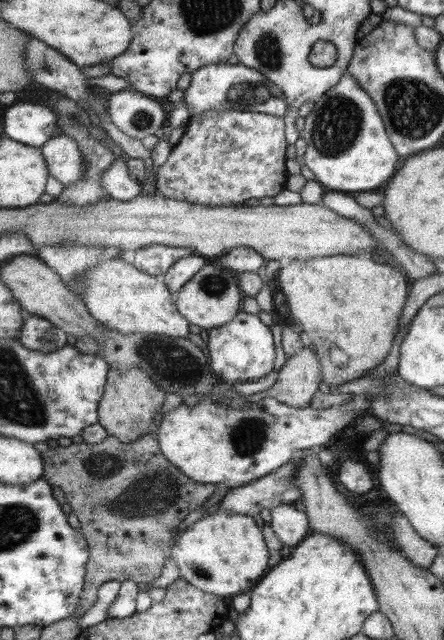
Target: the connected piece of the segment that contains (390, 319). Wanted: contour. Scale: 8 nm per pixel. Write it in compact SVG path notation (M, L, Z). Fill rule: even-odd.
M342 254L308 260L289 260L284 263L278 271L277 276L275 284L282 290L284 296L287 298L288 305L290 305L292 313L301 322L300 324L303 331L310 337L312 341L311 346L315 348L319 358L319 367L322 369L323 381L329 385L332 393L339 392L339 386L345 382L367 376L369 371L381 365L382 362L384 362L384 358L390 354L390 350L392 350L392 346L394 346L394 338L396 338L396 334L398 334L398 324L400 324L400 316L402 316L402 310L404 310L404 304L406 304L406 296L408 296L408 278L402 274L401 268L393 264L386 264L376 257Z

